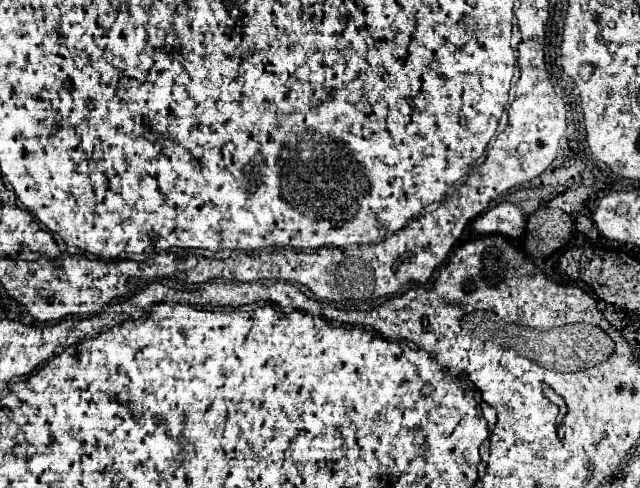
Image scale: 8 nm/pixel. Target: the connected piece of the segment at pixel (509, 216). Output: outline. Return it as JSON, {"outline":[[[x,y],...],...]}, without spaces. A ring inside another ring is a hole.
{"outline":[[[501,203],[497,207],[485,211],[483,215],[479,215],[473,221],[471,229],[481,235],[499,233],[505,237],[519,237],[525,229],[525,219],[523,219],[523,213],[517,205]]]}

